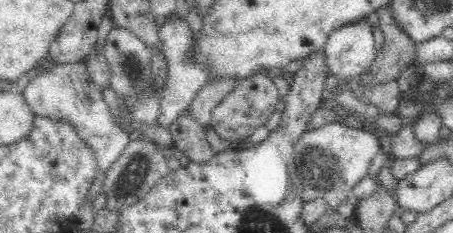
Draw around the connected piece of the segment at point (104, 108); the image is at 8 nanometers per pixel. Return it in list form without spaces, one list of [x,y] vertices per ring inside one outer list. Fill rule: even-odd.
[[[84,62],[74,64],[51,65],[37,74],[24,88],[22,95],[28,108],[34,115],[42,115],[58,120],[68,120],[76,127],[80,137],[96,151],[98,173],[106,173],[120,157],[130,138],[116,124],[108,105],[102,98],[102,92],[92,82]]]

